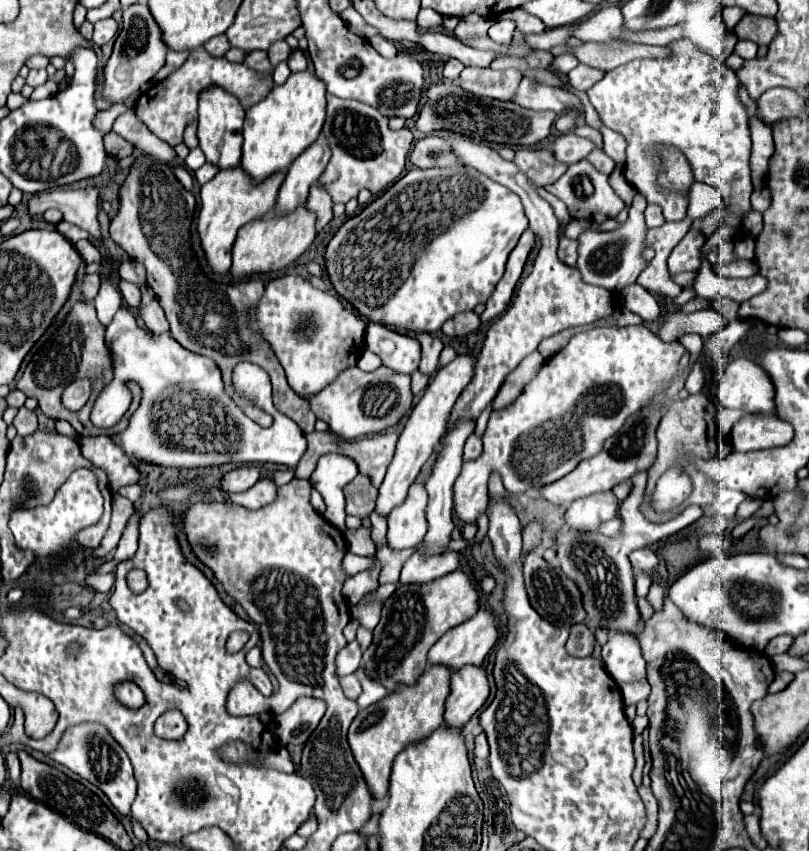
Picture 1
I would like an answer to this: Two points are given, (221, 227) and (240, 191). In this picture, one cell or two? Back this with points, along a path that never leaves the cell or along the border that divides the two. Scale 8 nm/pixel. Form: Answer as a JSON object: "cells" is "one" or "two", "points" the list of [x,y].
{"cells":"one","points":[[229,223]]}

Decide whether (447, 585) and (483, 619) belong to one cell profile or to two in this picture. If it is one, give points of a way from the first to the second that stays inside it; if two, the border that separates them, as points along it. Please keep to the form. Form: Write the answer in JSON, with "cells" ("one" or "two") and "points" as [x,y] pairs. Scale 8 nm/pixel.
{"cells":"two","points":[[430,664],[428,654],[431,647],[447,631],[463,624],[463,621],[475,615],[482,604]]}

